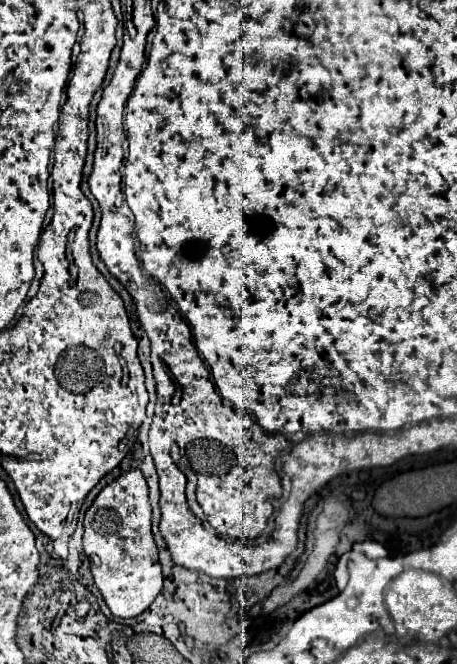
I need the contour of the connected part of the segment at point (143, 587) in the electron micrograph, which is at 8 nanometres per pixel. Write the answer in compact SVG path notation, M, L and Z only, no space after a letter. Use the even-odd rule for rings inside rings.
M139 469L127 471L95 497L93 505L85 513L83 551L91 563L95 585L113 617L137 617L159 595L163 575L151 533L149 487Z

